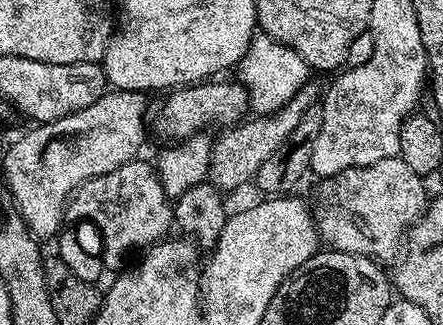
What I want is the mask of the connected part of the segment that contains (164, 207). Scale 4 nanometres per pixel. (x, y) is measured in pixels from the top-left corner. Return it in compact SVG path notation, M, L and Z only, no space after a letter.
M144 158L131 160L126 162L126 166L118 166L118 170L110 170L110 174L87 180L72 193L66 216L69 221L87 222L95 229L102 241L102 259L108 270L119 269L120 259L131 248L144 250L163 241L169 235L168 227L171 229L174 224L174 208L170 197L164 193L155 167L149 161L147 164Z

